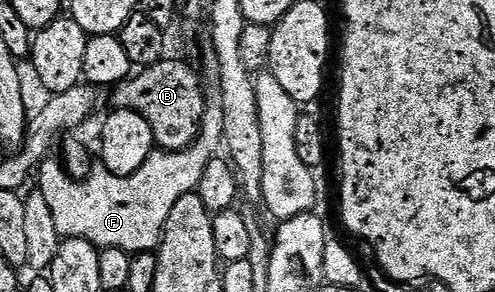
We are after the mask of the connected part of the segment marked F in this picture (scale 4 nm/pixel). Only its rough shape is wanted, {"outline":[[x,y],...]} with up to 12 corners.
{"outline":[[209,120],[183,151],[129,177],[41,161],[38,191],[63,238],[153,252],[183,195],[224,147]]}

